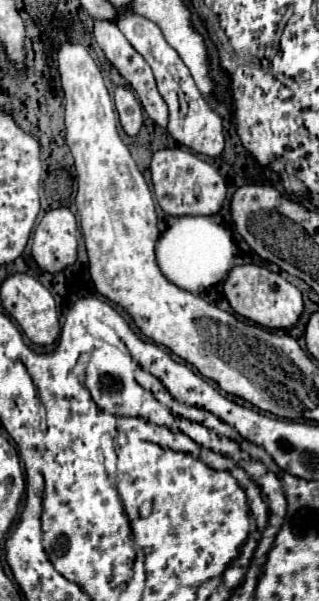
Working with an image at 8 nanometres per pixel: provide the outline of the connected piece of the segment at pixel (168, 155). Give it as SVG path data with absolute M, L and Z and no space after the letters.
M175 146L157 150L151 160L151 182L157 196L159 206L163 212L173 216L211 216L221 210L223 200L227 196L225 180L221 178L218 169L211 163L207 163L199 155L189 149Z

